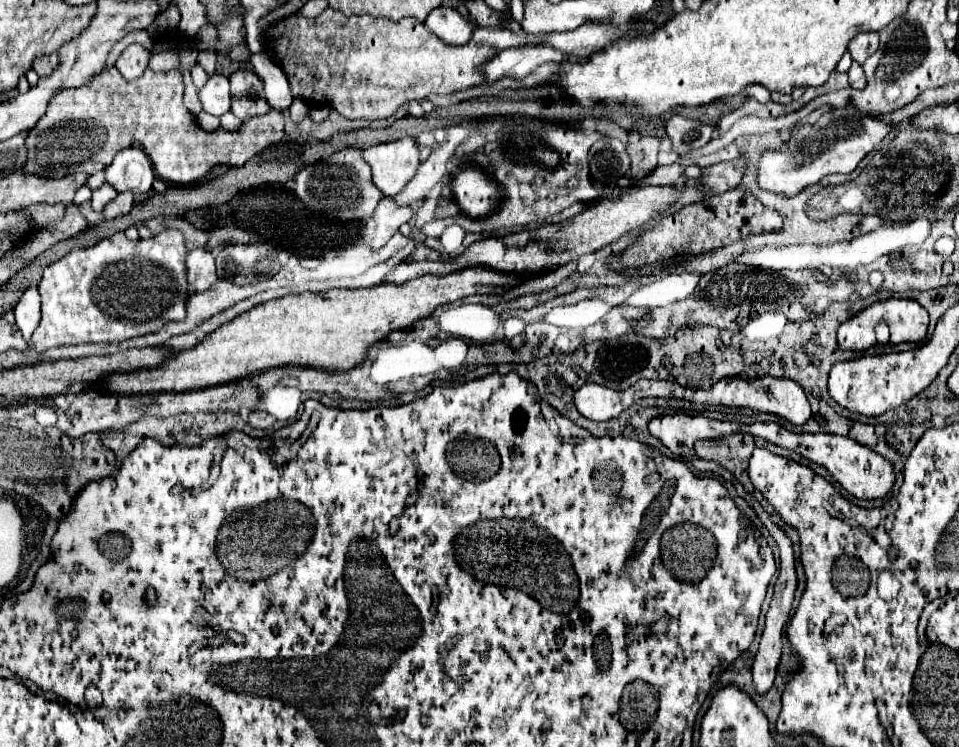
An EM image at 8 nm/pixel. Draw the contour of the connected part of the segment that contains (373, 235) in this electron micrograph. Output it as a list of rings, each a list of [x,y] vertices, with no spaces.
[[[384,197],[376,205],[374,215],[368,219],[368,223],[366,223],[364,231],[362,231],[362,239],[372,249],[380,249],[400,229],[400,225],[410,221],[410,219],[412,219],[412,209],[410,207],[394,205],[392,197],[390,199]]]

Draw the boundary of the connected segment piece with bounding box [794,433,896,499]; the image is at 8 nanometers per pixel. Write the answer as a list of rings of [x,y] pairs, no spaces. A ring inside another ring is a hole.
[[[800,433],[794,439],[794,449],[804,449],[804,457],[812,463],[824,465],[834,479],[840,479],[840,485],[852,493],[858,499],[878,499],[890,493],[896,473],[890,461],[886,461],[882,455],[874,453],[872,449],[866,449],[858,441],[842,435],[832,433]]]

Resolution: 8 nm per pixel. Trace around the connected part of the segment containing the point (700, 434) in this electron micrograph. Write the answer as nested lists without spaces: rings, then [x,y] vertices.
[[[658,415],[648,423],[650,435],[660,439],[674,455],[684,455],[690,457],[694,451],[694,441],[696,439],[712,439],[712,437],[722,437],[726,433],[718,433],[714,427],[714,419],[710,417],[690,417],[690,415]]]

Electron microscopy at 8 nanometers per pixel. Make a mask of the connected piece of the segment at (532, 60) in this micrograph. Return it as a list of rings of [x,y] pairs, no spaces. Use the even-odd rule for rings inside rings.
[[[534,45],[534,47],[510,47],[498,53],[486,67],[486,81],[496,81],[500,77],[526,77],[534,67],[546,61],[562,61],[564,53],[550,49],[550,45]]]

